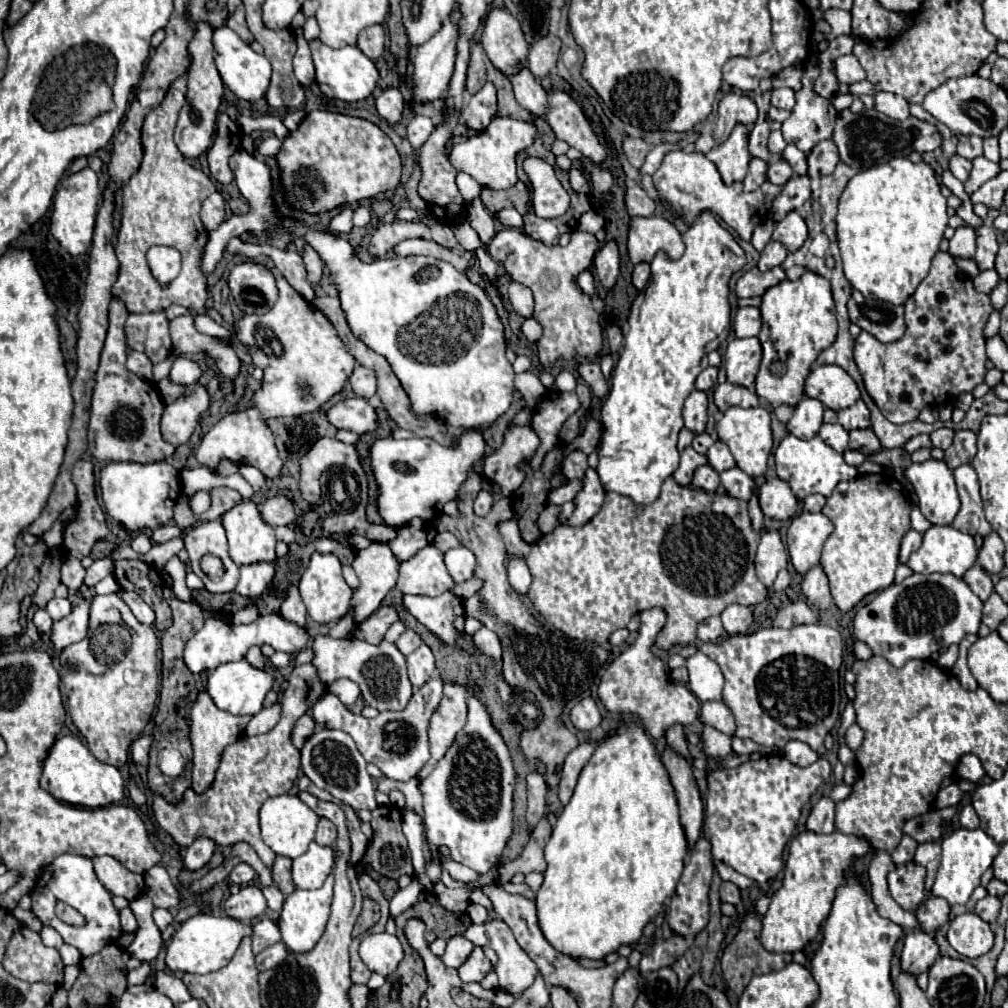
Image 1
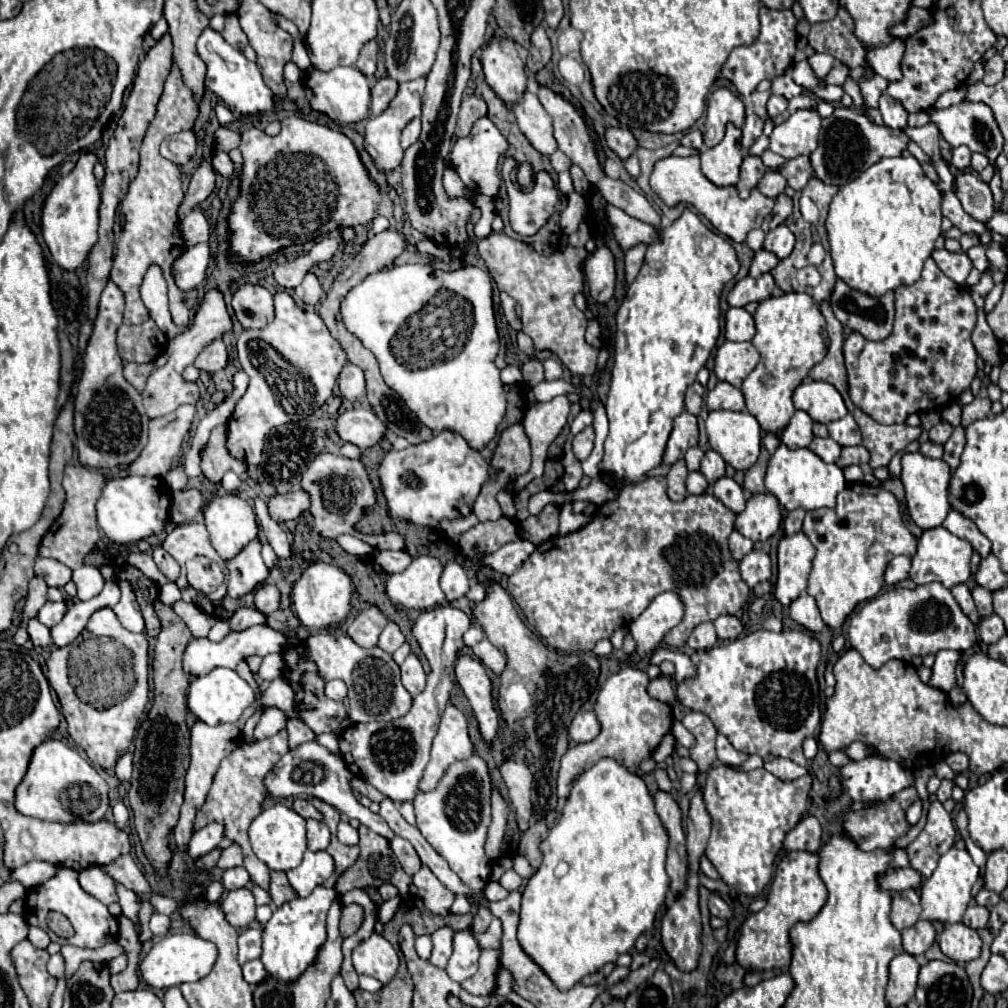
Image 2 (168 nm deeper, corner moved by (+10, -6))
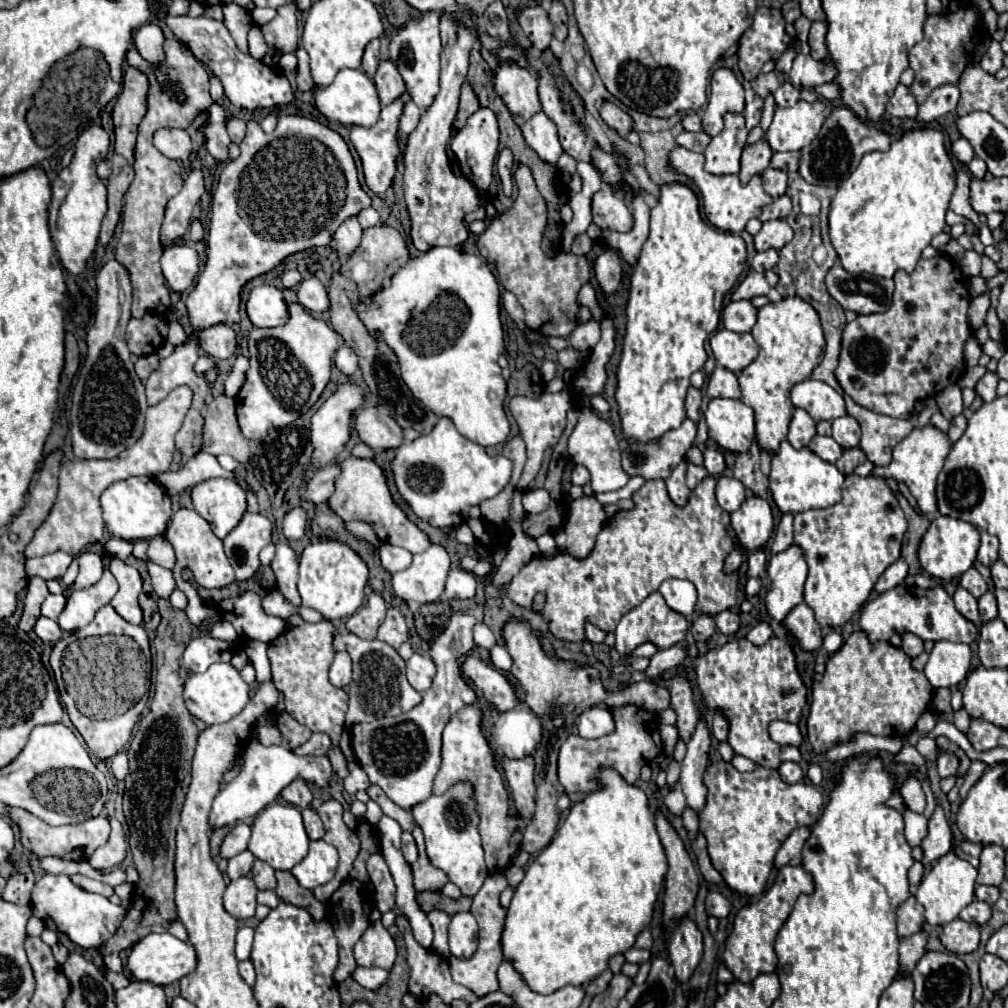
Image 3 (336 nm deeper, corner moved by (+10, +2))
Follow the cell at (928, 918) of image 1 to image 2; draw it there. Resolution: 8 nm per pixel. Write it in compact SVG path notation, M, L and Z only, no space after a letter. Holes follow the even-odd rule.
M919 920L915 926L903 930L901 936L903 936L903 950L911 956L921 956L933 944L935 928L927 920Z

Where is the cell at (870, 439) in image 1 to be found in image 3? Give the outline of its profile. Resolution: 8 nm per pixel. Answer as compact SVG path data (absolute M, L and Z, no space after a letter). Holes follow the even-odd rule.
M847 448L843 450L843 456L835 462L835 466L843 472L843 474L851 474L855 466L859 466L861 462L865 462L867 456L861 448Z

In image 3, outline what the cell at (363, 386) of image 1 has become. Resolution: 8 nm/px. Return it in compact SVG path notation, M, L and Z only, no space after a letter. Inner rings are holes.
M341 346L335 354L335 366L345 374L345 376L353 376L357 372L357 354L349 348L349 346Z

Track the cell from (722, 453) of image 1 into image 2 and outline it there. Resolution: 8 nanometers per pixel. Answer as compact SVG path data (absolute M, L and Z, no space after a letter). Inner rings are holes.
M707 450L701 460L701 474L707 478L709 484L715 484L719 478L725 476L725 462L715 450Z

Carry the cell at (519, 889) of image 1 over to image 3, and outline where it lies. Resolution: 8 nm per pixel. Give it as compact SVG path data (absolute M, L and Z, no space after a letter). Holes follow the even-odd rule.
M503 872L497 874L489 874L485 884L481 886L481 890L473 896L473 906L471 906L471 914L475 916L477 924L479 924L479 948L473 954L473 958L469 960L459 960L459 958L449 958L449 966L451 966L451 976L457 984L467 986L469 990L473 990L475 994L489 994L495 992L499 988L499 980L497 980L497 968L503 962L503 948L501 948L501 934L503 934L503 924L505 924L505 910L499 904L499 894L507 888L507 880Z

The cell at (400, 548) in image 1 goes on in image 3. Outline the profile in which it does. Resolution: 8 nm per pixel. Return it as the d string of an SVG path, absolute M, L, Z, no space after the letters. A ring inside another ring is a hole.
M383 544L379 548L379 556L381 556L381 564L387 572L399 572L405 570L411 564L411 552L407 552L405 548L399 546L391 546L391 544Z

